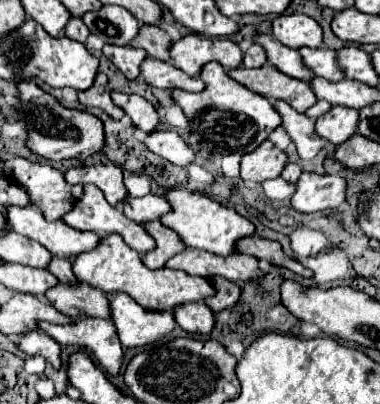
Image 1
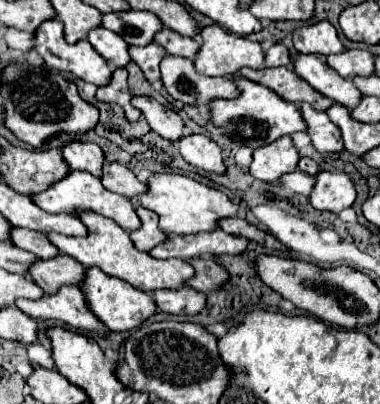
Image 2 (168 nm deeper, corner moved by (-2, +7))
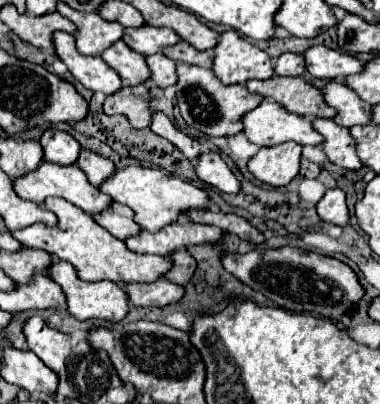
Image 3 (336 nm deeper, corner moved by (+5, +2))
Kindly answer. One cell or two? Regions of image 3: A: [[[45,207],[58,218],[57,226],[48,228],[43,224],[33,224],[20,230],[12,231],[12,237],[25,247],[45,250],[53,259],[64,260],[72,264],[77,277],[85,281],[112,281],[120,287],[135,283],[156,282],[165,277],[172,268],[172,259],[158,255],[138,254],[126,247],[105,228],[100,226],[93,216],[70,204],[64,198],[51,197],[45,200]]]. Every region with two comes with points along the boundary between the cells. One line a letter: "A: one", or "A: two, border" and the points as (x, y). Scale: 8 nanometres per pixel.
A: one

